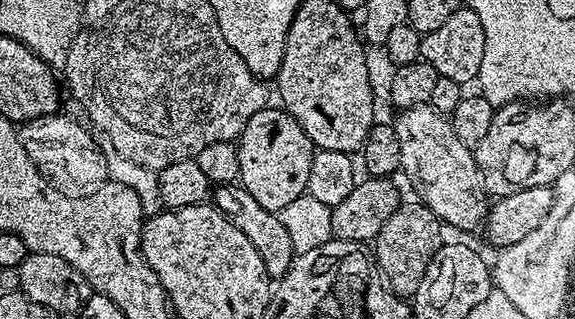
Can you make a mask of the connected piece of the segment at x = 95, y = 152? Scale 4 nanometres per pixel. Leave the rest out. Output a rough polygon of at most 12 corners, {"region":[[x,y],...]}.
{"region":[[37,117],[19,136],[38,169],[96,187],[109,161],[79,122]]}

